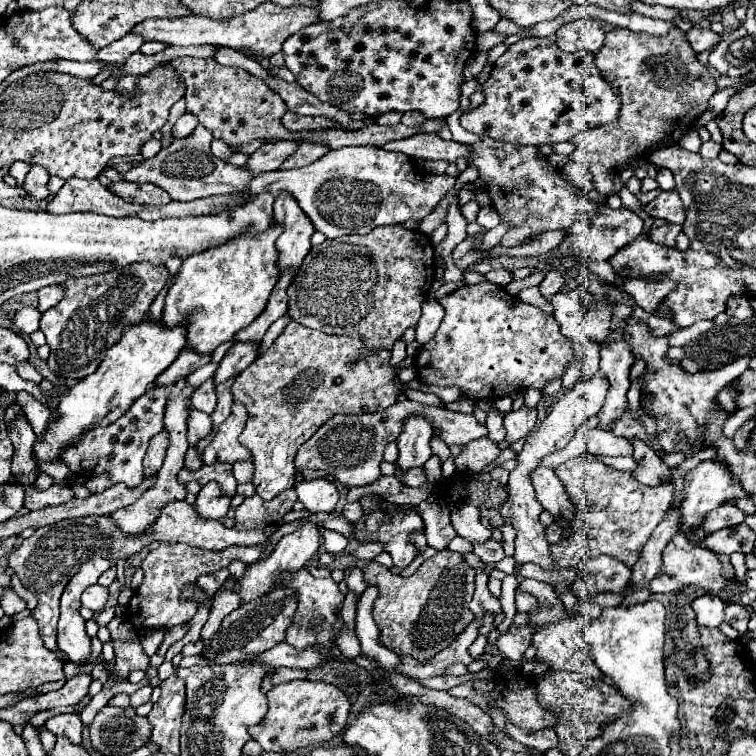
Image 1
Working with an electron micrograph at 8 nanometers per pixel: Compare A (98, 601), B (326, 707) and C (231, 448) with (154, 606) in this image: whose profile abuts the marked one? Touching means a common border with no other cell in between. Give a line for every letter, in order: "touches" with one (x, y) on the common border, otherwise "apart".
A: apart
B: apart
C: apart

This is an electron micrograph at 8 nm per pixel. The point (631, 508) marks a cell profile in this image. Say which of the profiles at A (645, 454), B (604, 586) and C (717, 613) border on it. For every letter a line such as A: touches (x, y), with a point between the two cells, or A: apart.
A: touches (648, 485)
B: touches (606, 554)
C: apart

